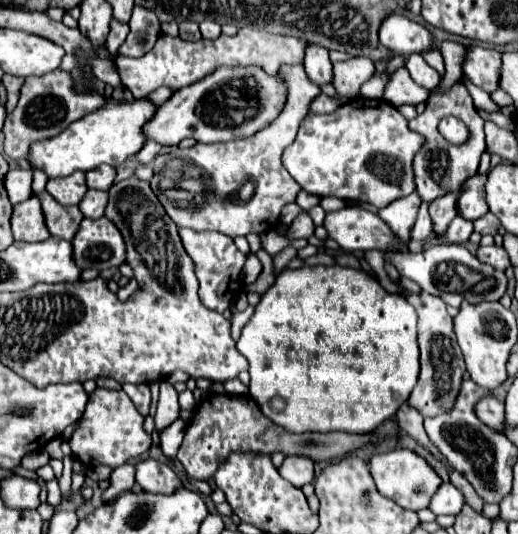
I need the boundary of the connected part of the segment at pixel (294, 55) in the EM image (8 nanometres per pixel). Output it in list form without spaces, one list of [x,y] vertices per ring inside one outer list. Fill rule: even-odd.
[[[239,29],[235,37],[221,35],[217,39],[199,39],[199,41],[185,41],[181,37],[161,35],[155,43],[155,47],[139,57],[117,57],[115,65],[121,75],[121,83],[137,97],[145,97],[147,93],[155,91],[157,87],[169,87],[171,91],[177,91],[181,87],[193,85],[201,81],[205,75],[211,75],[217,67],[261,67],[267,75],[283,77],[281,67],[285,65],[303,65],[303,51],[309,47],[309,41],[285,37],[285,35],[273,35],[259,29]]]

